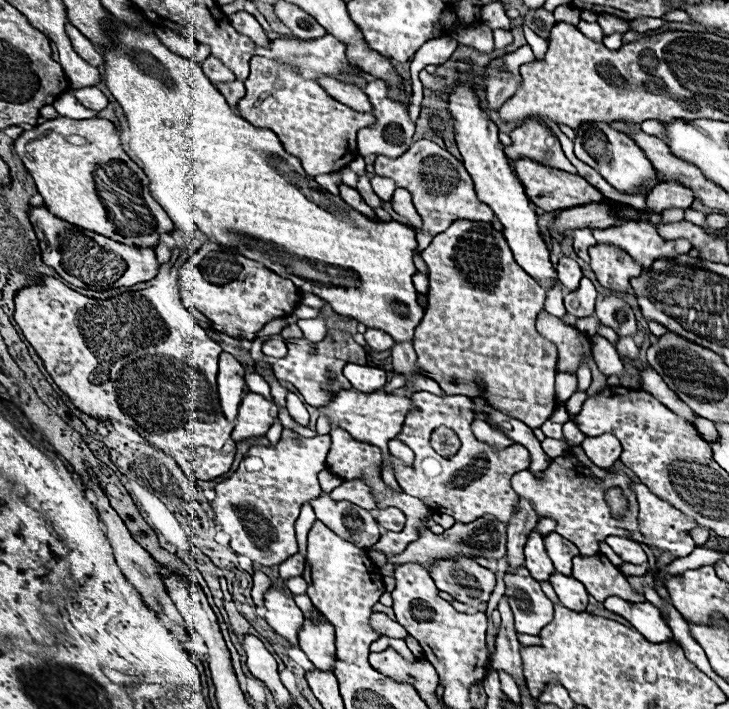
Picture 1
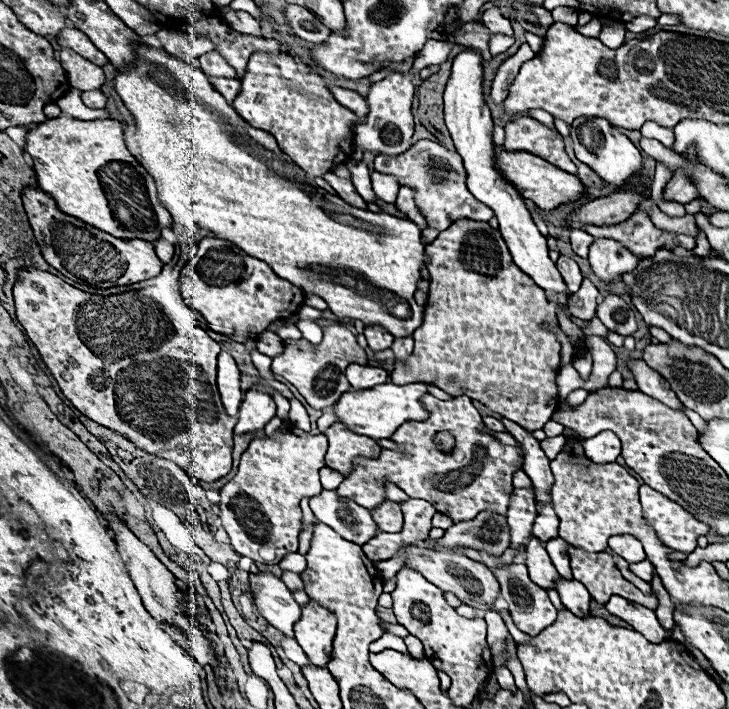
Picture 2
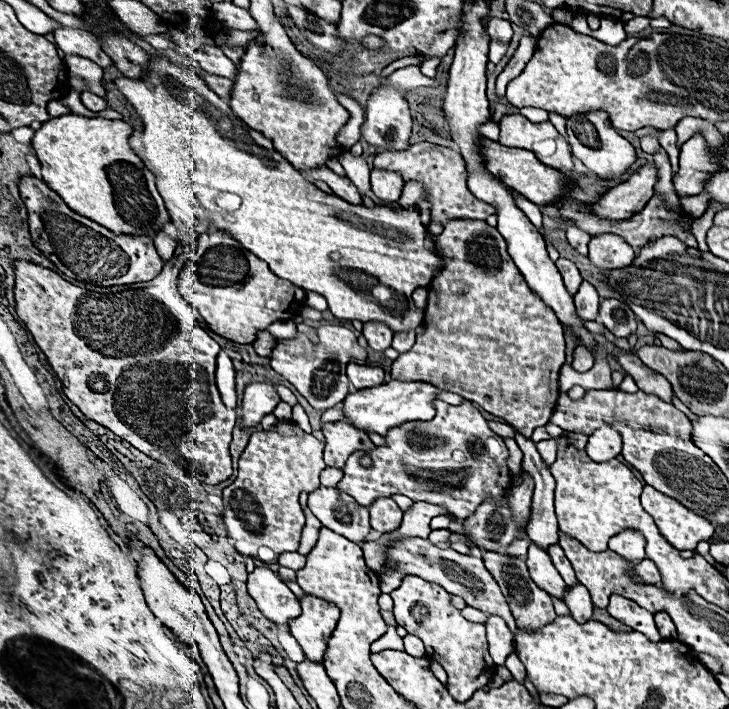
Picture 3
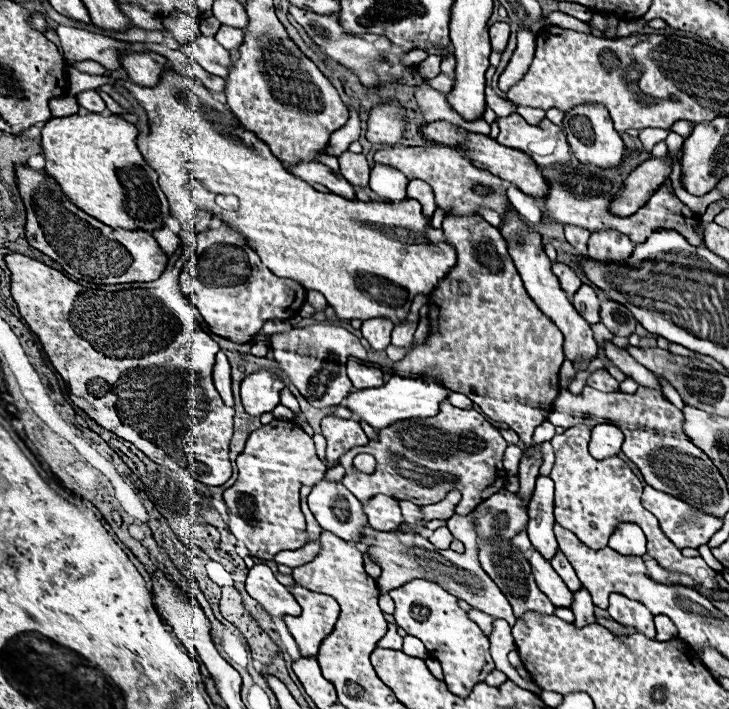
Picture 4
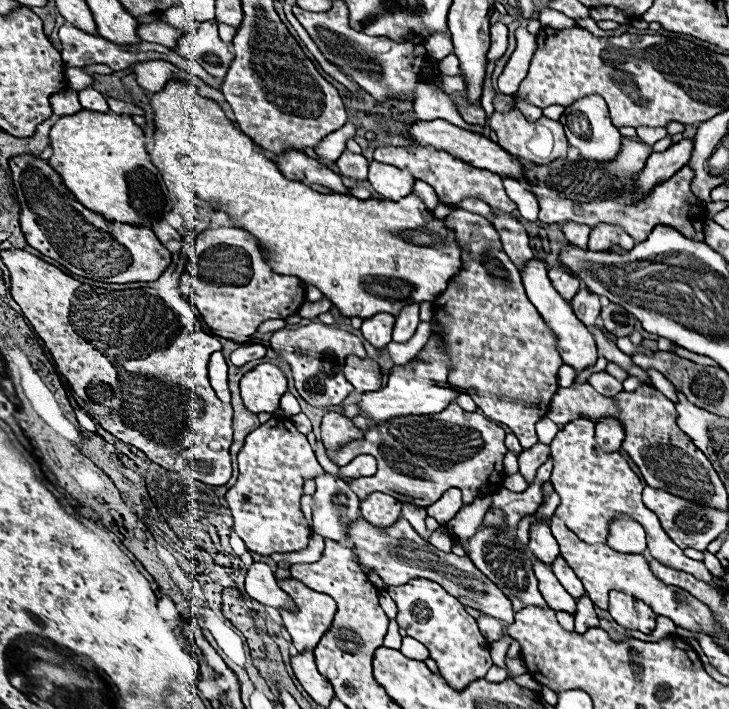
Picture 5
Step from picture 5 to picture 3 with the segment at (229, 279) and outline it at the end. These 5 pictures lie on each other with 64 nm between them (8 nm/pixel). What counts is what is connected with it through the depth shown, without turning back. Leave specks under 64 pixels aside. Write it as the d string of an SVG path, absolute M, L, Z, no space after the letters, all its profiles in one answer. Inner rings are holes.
M224 232L200 234L196 252L180 272L178 286L182 296L200 312L208 328L238 344L252 344L260 330L272 322L286 322L298 316L306 292L288 280L280 280L260 258L244 252L236 240Z

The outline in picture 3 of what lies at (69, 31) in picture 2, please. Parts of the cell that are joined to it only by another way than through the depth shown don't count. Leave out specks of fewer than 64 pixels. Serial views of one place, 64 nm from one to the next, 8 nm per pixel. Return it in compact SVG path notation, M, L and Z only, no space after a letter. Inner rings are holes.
M62 26L54 32L54 37L56 46L64 54L76 54L76 56L88 58L88 60L100 64L102 68L112 66L112 60L104 54L104 50L100 48L100 42L94 34L90 34L86 30Z

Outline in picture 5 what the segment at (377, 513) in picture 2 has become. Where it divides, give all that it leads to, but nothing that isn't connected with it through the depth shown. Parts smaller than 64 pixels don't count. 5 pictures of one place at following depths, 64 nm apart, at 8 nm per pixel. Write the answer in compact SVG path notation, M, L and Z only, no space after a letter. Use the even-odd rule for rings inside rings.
M374 492L360 504L362 518L378 528L388 528L396 524L396 520L400 518L400 508L402 508L402 502L382 492Z

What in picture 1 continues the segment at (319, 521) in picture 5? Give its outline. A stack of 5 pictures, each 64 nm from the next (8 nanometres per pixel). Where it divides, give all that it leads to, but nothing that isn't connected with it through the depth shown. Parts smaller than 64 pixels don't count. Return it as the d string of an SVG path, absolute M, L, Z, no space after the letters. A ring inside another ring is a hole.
M328 494L314 498L310 504L320 522L328 524L332 532L352 542L354 546L370 548L378 542L378 522L370 516L368 510L356 508L356 504L348 502L334 502Z

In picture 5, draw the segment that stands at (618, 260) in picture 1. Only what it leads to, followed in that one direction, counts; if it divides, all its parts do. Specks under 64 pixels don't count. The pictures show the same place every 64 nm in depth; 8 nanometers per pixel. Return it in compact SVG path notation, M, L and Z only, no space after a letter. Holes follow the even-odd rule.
M600 224L592 228L590 240L588 240L588 250L592 252L610 252L612 248L622 248L622 250L632 250L634 240L618 226L612 224Z

